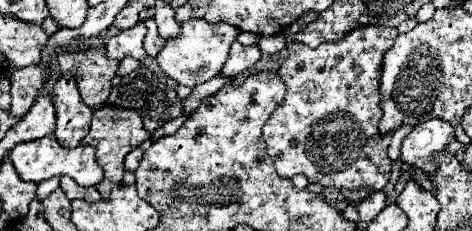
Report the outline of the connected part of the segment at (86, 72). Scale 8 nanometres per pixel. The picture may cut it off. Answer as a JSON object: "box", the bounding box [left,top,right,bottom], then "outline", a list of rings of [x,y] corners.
{"box":[58,48,118,110],"outline":[[[92,48],[76,54],[58,54],[62,74],[72,74],[82,100],[94,110],[106,102],[110,94],[110,80],[116,76],[118,60],[110,60],[104,48]]]}

